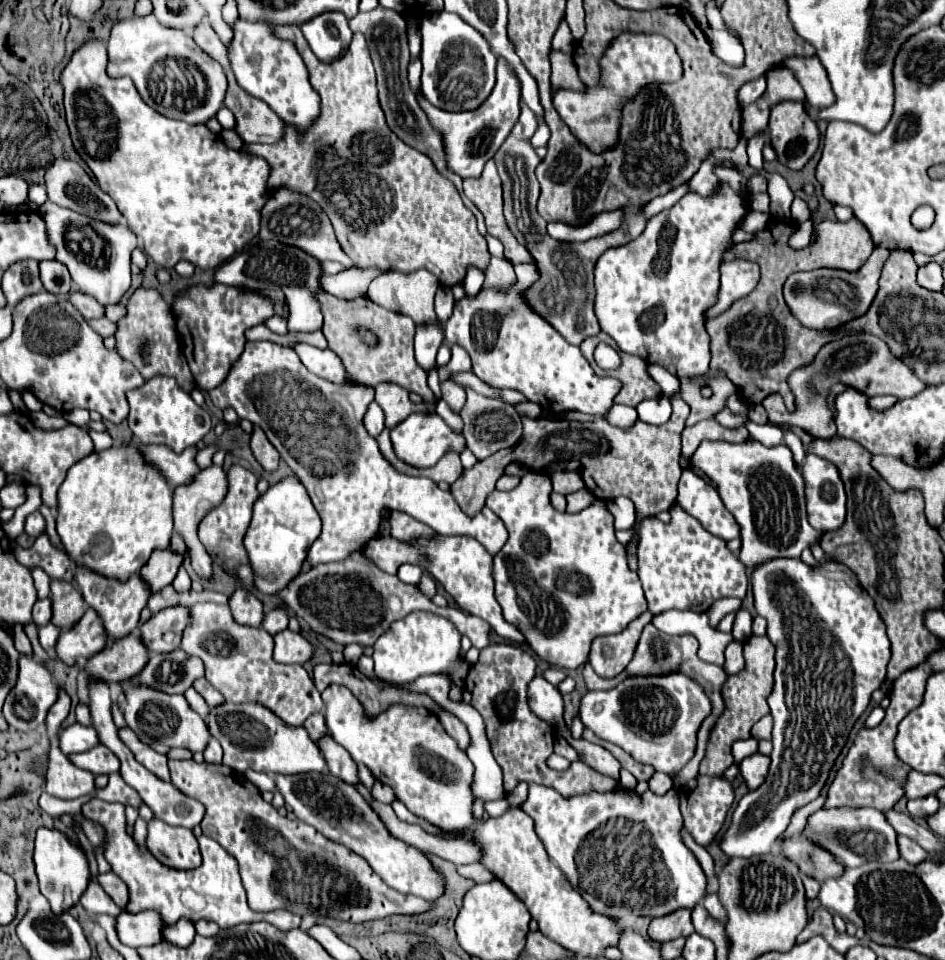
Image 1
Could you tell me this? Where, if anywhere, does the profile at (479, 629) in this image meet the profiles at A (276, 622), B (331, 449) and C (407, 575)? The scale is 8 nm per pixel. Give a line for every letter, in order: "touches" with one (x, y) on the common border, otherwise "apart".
A: touches (286, 607)
B: touches (336, 561)
C: touches (403, 581)

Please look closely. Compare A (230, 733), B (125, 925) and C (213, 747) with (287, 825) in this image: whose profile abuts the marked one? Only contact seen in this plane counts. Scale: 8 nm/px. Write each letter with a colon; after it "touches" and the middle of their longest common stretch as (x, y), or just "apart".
A: touches (232, 768)
B: apart
C: touches (213, 763)

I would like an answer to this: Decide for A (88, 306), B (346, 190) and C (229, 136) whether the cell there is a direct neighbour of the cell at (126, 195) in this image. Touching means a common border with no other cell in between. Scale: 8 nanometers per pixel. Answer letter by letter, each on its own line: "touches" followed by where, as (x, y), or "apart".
A: apart
B: touches (266, 161)
C: touches (227, 145)

